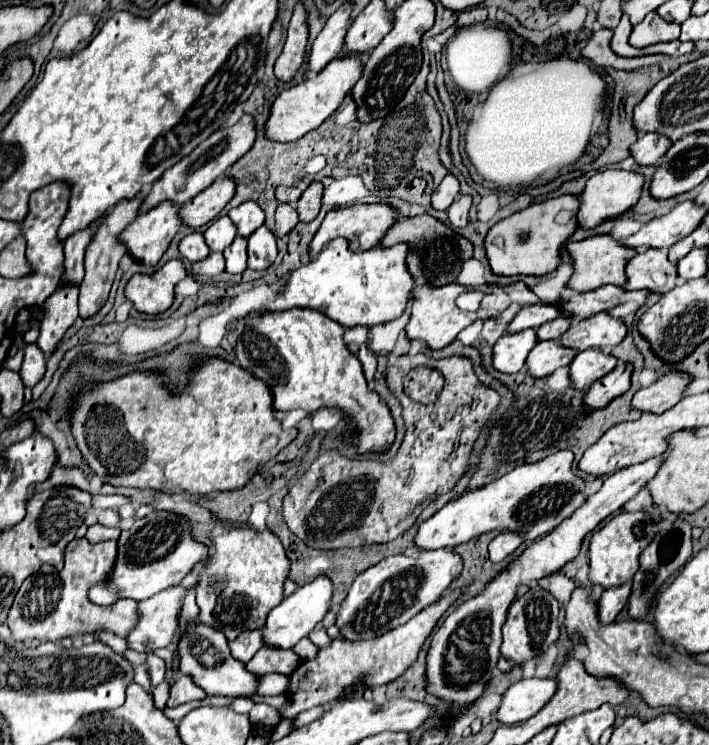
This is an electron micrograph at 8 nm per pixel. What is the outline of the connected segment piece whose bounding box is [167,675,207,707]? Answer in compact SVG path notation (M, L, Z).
M181 675L171 687L167 707L175 707L175 705L195 701L195 699L203 699L203 697L207 697L207 693L203 693L203 689L199 689L199 685L195 685L195 681L191 681L191 677Z

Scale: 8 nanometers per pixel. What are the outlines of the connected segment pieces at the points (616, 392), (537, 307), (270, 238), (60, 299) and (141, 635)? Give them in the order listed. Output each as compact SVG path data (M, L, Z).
M619 363L611 373L601 377L587 391L587 409L605 407L611 397L619 397L629 389L633 373L633 363Z
M549 303L527 305L515 315L515 319L509 325L509 331L513 333L513 331L529 329L529 327L539 327L539 325L543 325L543 323L547 323L559 315L561 315L559 305L549 305Z
M265 225L255 229L255 233L251 233L247 255L249 255L247 261L249 269L267 269L275 261L277 257L275 235Z
M61 285L45 303L43 303L43 319L41 319L41 335L37 345L43 353L53 353L57 341L63 333L75 323L79 285Z
M195 583L175 585L147 601L141 601L141 621L127 637L129 647L139 653L151 653L159 647L169 647L179 633L181 603L189 591L195 591Z

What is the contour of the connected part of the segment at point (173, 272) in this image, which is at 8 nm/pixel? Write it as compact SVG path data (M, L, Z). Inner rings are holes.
M179 259L167 261L163 267L159 267L159 271L151 275L135 273L125 285L125 297L141 313L163 313L173 303L173 287L185 275L185 267Z

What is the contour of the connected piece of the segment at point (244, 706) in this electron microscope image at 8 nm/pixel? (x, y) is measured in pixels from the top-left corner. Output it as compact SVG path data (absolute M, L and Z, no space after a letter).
M237 697L237 699L233 699L231 709L235 709L237 713L249 713L253 705L255 705L255 701L251 697Z

